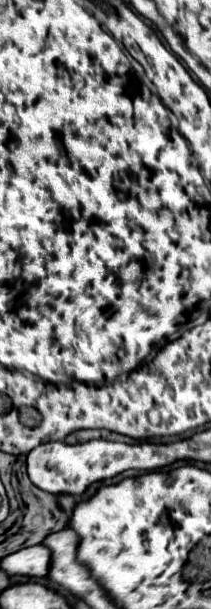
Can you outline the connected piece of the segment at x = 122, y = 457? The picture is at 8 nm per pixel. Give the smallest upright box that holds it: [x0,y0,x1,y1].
[28,439,172,495]

